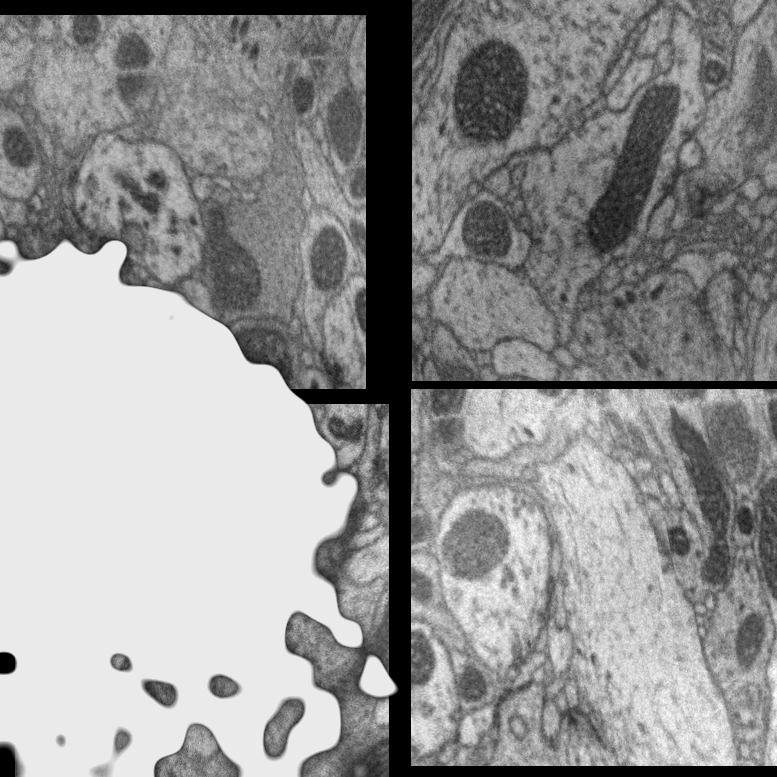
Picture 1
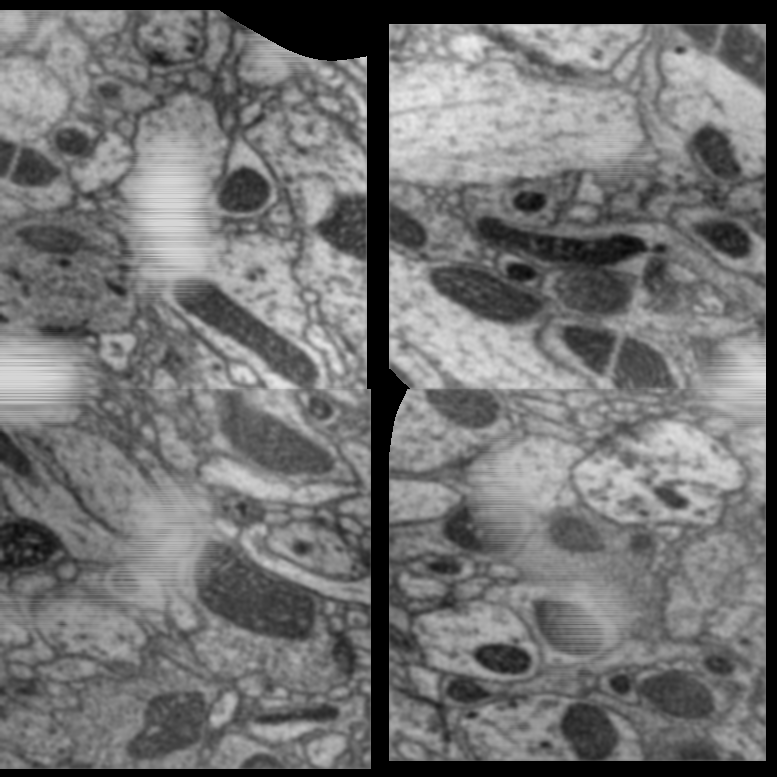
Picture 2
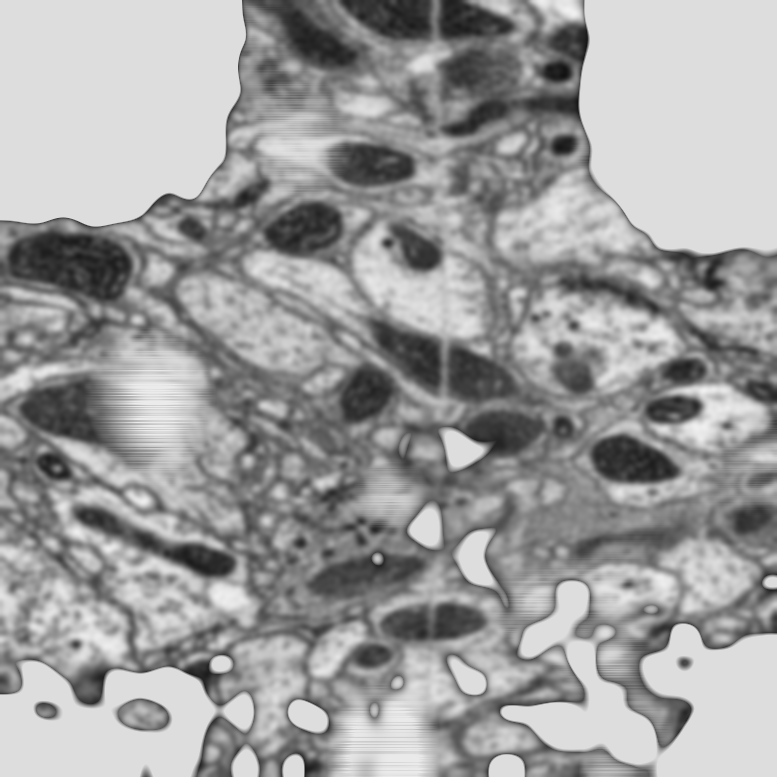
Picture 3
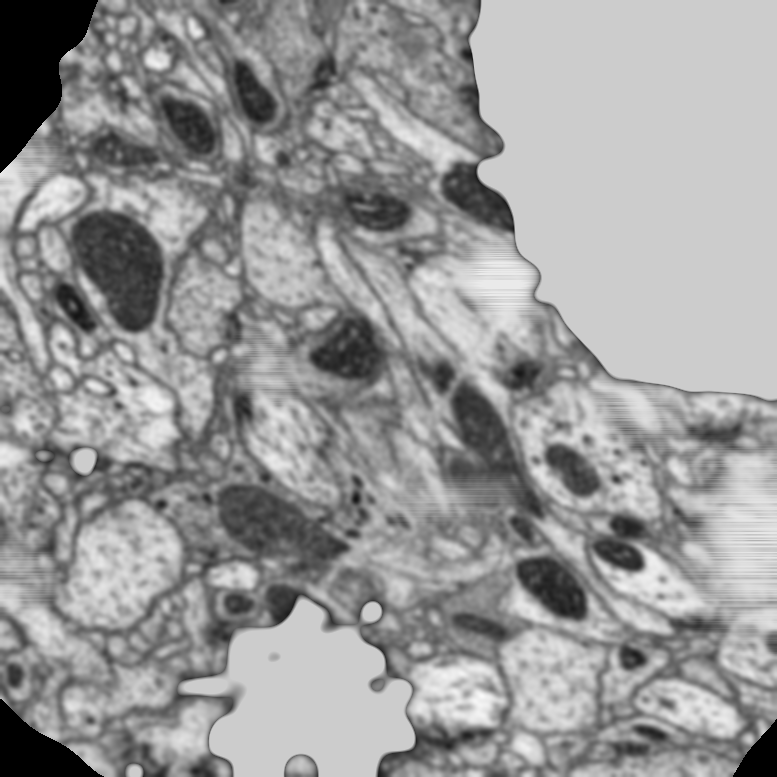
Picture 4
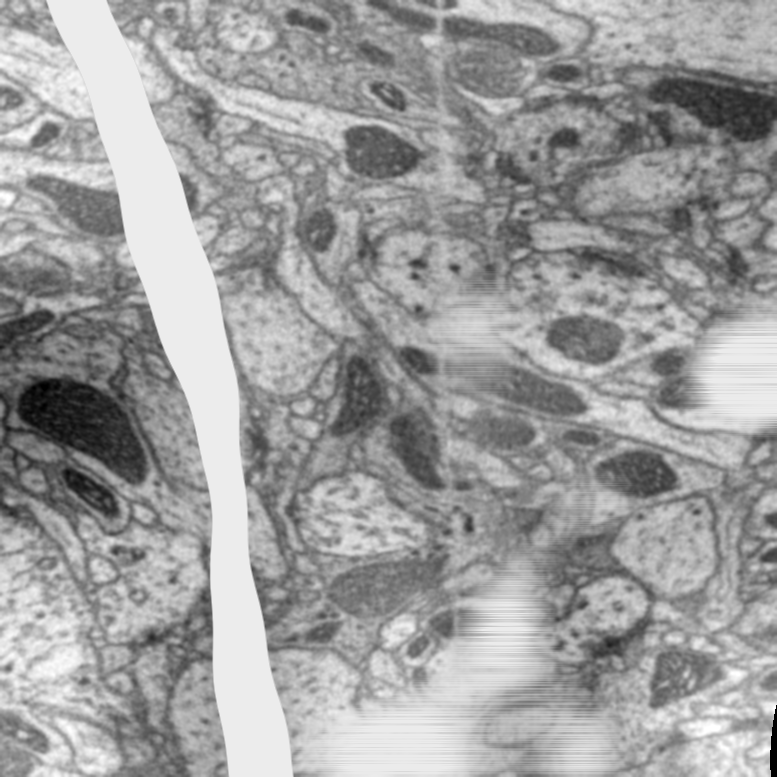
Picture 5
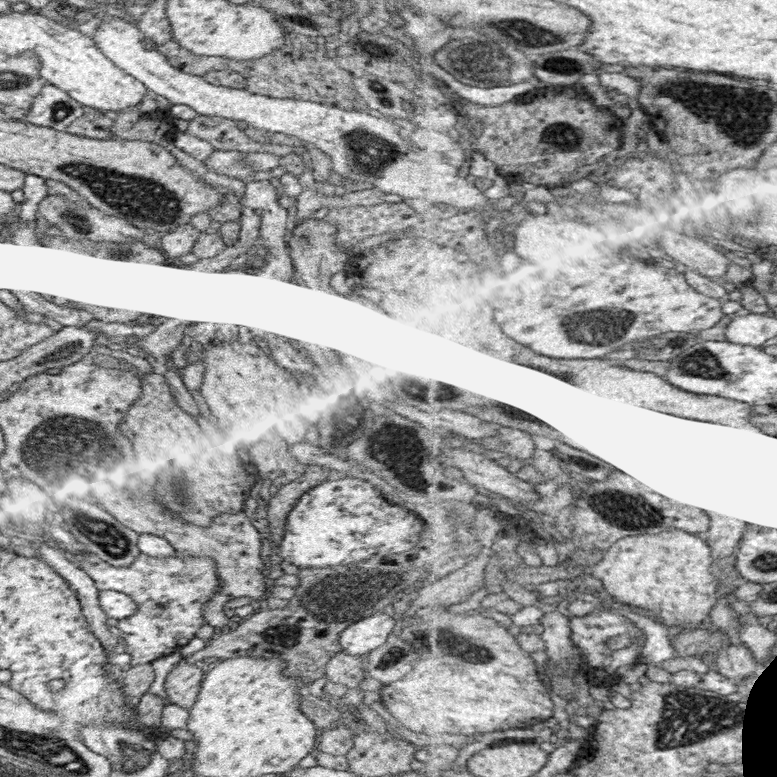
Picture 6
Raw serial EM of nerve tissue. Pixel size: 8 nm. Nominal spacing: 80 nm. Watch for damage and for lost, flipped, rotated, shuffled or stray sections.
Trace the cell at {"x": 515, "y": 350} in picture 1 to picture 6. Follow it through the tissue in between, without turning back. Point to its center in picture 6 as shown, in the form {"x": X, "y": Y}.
{"x": 366, "y": 635}

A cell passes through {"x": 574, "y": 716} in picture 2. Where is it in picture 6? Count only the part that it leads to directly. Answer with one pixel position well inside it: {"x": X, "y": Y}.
{"x": 577, "y": 302}

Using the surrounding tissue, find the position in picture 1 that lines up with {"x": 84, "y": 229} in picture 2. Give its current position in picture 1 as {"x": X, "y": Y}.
{"x": 600, "y": 351}

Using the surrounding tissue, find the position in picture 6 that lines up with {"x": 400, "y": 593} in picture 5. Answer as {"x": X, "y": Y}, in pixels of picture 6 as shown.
{"x": 371, "y": 599}

